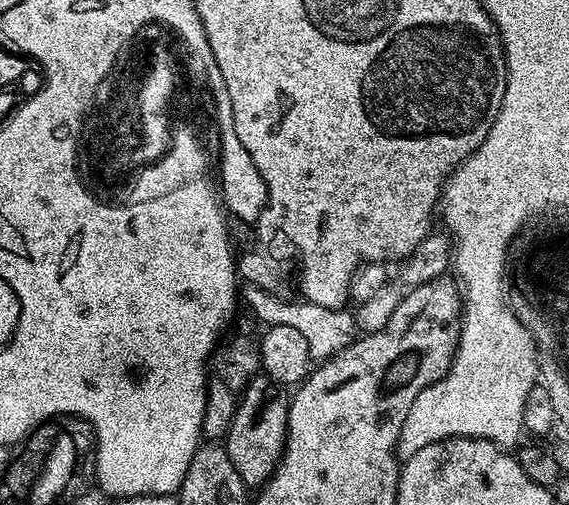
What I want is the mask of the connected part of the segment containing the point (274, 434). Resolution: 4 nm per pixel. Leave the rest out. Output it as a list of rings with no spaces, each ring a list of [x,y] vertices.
[[[261,373],[246,385],[236,400],[234,419],[224,435],[223,446],[231,457],[231,465],[235,465],[235,473],[239,473],[246,488],[264,487],[281,464],[289,428],[290,398],[290,392],[282,384],[269,378],[268,374]]]

